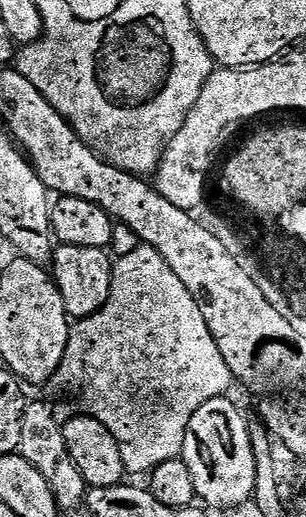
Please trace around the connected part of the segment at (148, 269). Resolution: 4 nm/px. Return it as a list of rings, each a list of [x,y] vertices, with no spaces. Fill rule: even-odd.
[[[137,246],[121,261],[118,259],[113,265],[109,301],[96,312],[82,315],[70,327],[69,345],[52,383],[57,384],[57,396],[65,407],[66,417],[94,416],[103,422],[103,426],[107,426],[121,444],[126,469],[130,473],[149,474],[167,460],[165,456],[137,456],[137,404],[141,404],[141,400],[137,400],[137,324],[161,324],[161,356],[153,356],[153,364],[149,364],[149,384],[161,384],[161,436],[169,436],[169,456],[172,460],[182,455],[185,432],[195,410],[211,398],[226,395],[234,379],[227,362],[223,362],[223,354],[219,354],[219,346],[207,326],[207,318],[203,318],[201,305],[191,290],[179,282],[179,274],[167,266],[156,248]]]

